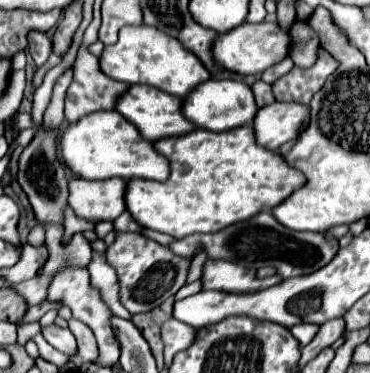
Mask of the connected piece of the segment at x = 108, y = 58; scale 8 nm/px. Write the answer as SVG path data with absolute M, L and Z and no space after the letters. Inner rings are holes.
M149 25L123 27L119 31L119 41L115 45L105 47L103 51L101 71L115 81L123 81L129 85L143 83L159 87L177 97L189 95L197 85L211 79L209 71L203 67L197 55L193 55L187 47L183 47L179 39L173 39L171 35L165 35L163 31Z

